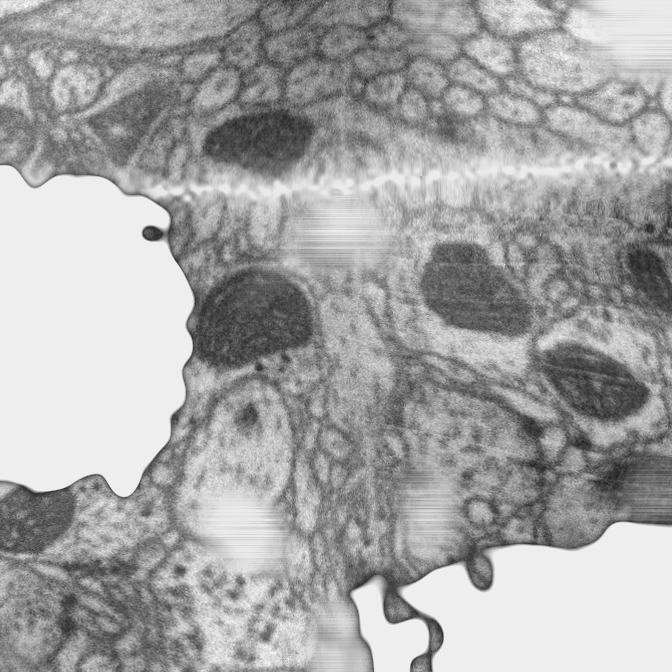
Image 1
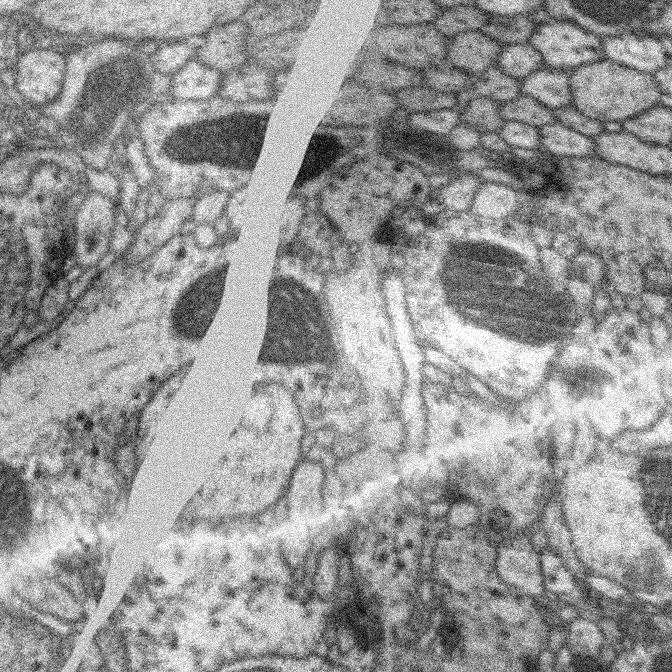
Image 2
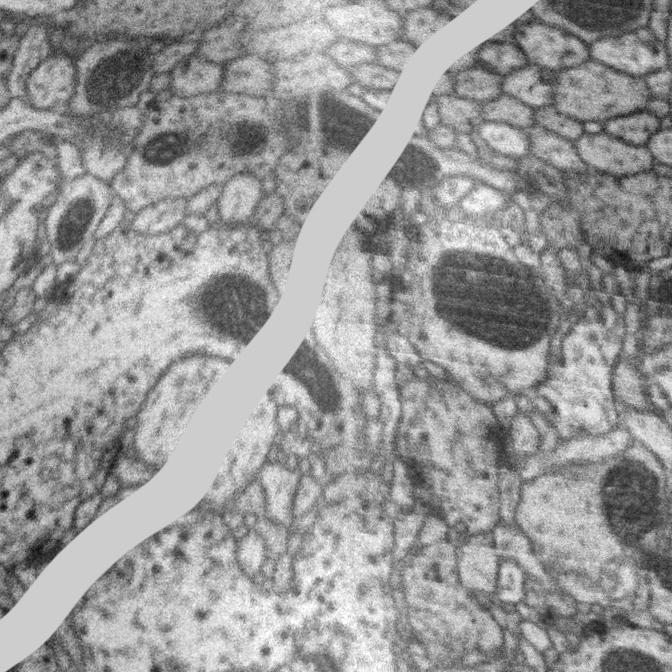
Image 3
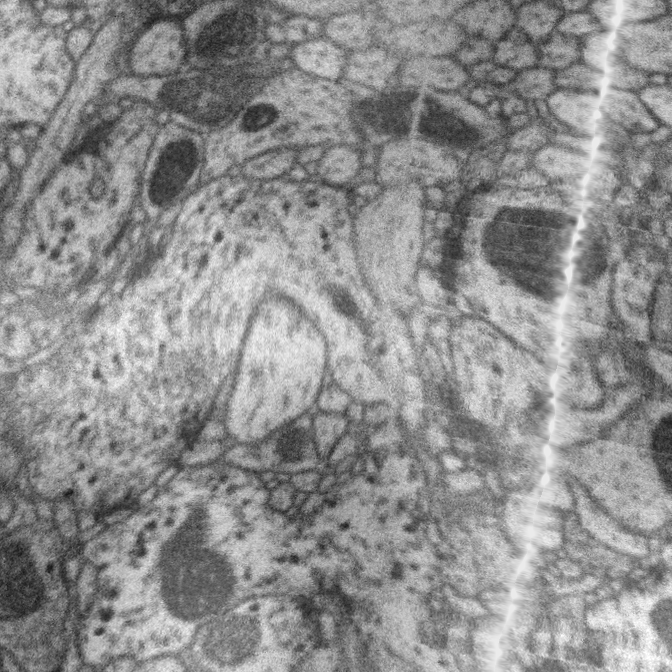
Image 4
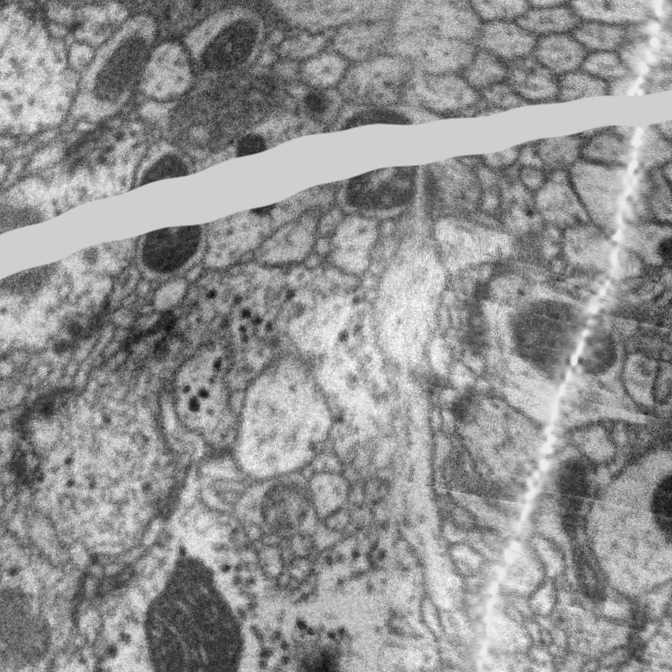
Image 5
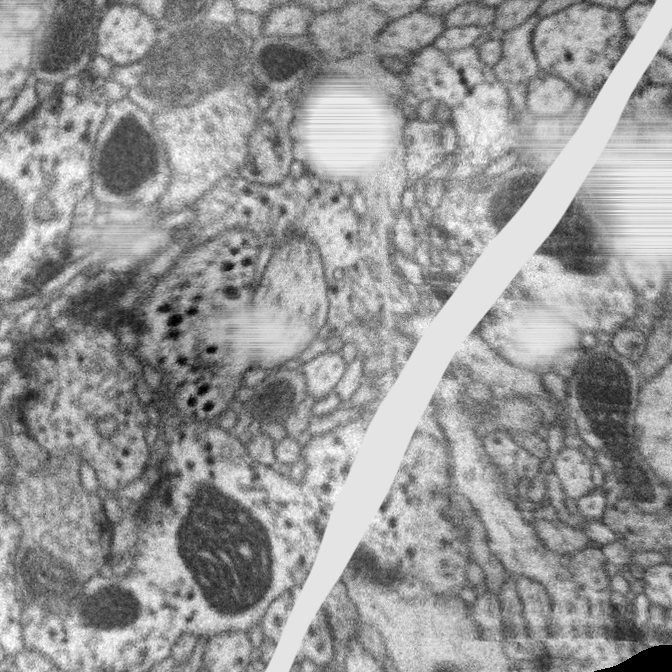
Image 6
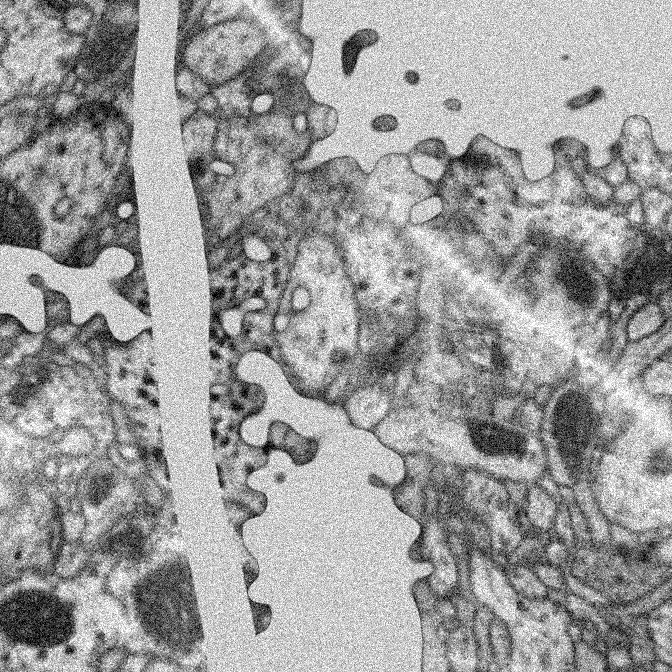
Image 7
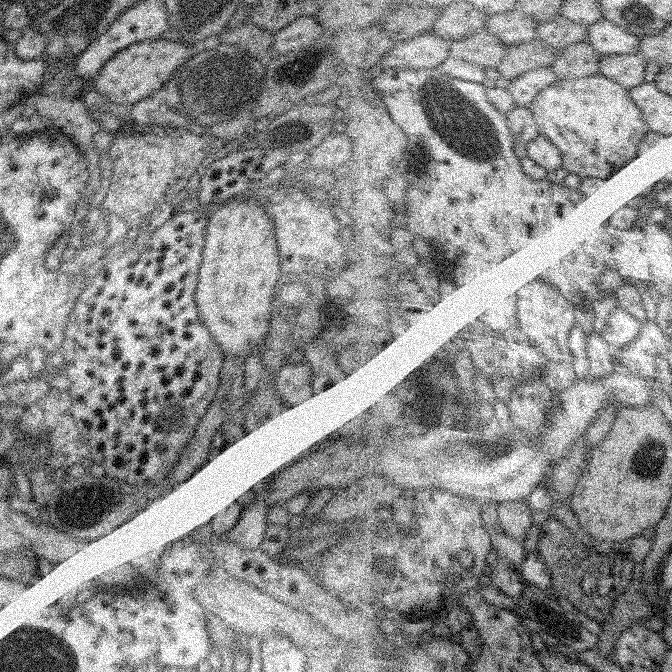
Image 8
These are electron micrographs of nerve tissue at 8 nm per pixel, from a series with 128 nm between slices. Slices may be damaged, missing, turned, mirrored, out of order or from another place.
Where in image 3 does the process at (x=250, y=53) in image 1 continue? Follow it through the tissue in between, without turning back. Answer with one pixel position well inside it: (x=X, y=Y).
(x=222, y=44)

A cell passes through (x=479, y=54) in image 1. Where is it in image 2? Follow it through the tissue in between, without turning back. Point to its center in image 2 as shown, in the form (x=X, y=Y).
(x=553, y=87)

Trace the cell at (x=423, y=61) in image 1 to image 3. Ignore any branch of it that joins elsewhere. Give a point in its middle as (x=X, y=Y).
(x=466, y=116)

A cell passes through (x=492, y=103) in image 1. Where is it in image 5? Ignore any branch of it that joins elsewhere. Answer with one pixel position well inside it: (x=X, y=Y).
(x=671, y=209)

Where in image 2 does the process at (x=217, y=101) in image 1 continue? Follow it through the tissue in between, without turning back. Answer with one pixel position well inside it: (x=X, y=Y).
(x=196, y=82)

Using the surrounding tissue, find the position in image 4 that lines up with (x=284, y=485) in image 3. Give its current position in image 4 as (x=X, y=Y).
(x=325, y=441)

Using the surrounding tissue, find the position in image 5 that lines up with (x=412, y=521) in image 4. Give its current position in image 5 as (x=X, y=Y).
(x=410, y=607)

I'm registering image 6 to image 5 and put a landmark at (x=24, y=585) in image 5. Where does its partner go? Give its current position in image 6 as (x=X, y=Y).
(x=50, y=537)

